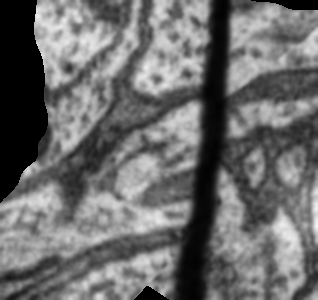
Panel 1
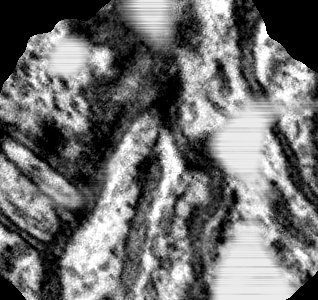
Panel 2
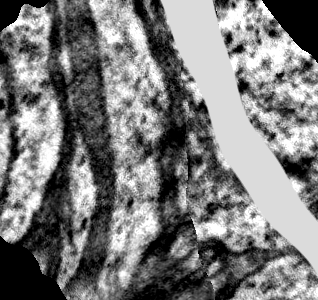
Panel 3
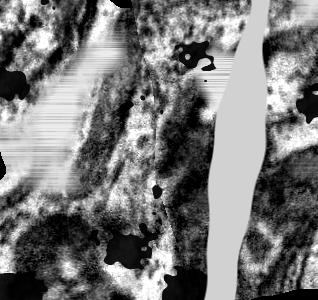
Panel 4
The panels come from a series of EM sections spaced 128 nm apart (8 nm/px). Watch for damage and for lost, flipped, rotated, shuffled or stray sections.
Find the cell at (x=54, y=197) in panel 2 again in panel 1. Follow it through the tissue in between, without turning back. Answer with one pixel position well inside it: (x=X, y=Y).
(x=255, y=163)

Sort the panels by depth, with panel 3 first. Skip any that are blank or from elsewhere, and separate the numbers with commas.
3, 1, 2, 4

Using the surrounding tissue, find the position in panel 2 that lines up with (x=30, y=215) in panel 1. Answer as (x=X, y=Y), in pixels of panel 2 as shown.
(x=238, y=0)

